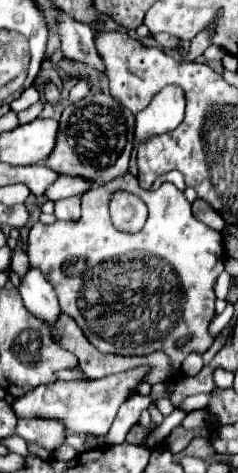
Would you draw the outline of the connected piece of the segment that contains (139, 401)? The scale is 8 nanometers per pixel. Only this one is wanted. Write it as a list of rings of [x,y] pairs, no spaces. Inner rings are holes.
[[[140,394],[130,396],[130,400],[126,400],[126,404],[118,410],[118,416],[116,416],[110,432],[104,436],[104,442],[106,444],[122,444],[128,430],[138,422],[142,410],[146,410],[150,402],[152,402],[150,396],[140,396]]]

